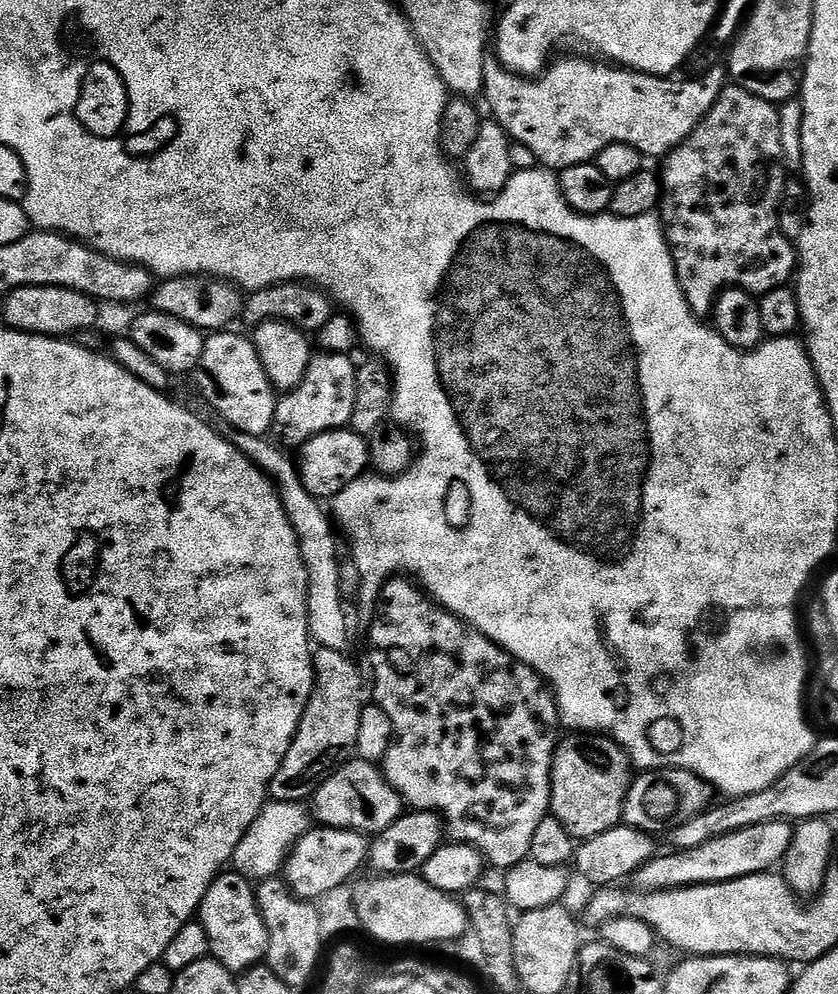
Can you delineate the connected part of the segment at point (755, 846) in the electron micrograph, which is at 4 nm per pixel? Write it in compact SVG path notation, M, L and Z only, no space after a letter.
M771 820L758 826L746 826L746 830L734 830L714 838L694 850L669 851L669 856L657 854L638 869L630 884L637 892L665 892L671 888L689 888L695 884L717 884L737 880L750 874L771 872L783 861L794 828L787 820Z

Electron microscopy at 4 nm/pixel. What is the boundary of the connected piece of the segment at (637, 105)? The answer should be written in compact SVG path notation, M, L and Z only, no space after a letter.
M495 58L485 59L484 62L484 90L482 93L483 99L488 99L488 108L491 119L495 120L497 124L504 127L509 137L515 143L522 146L529 147L536 155L537 161L545 169L548 170L563 170L574 166L575 164L586 164L595 161L596 156L602 150L606 150L606 146L611 144L629 144L634 146L639 152L644 153L645 157L663 158L668 153L673 152L693 130L698 127L706 118L706 114L711 110L713 102L722 94L722 90L726 86L726 72L723 67L712 68L704 76L704 81L700 80L676 80L680 78L665 78L663 76L647 76L644 72L634 72L627 68L619 66L611 66L606 62L593 62L588 58L568 58L572 60L557 59L539 78L525 78L523 76L516 76L512 72L508 72L500 65L500 61Z

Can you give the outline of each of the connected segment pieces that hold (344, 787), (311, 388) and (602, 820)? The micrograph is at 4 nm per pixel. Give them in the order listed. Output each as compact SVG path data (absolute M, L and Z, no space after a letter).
M359 758L349 759L318 786L310 800L310 816L317 825L362 832L372 838L384 832L402 814L400 795L390 786L377 765Z
M331 354L313 355L310 366L306 370L306 378L292 392L285 392L276 402L276 422L274 425L275 435L280 435L279 443L285 449L299 449L310 438L314 438L323 432L334 432L337 428L351 425L354 414L354 398L356 397L356 370L357 365L352 364L353 357L333 356Z
M572 734L569 740L561 739L552 759L551 815L562 824L573 841L589 840L606 830L617 827L624 815L624 799L634 779L634 765L615 740L599 734Z

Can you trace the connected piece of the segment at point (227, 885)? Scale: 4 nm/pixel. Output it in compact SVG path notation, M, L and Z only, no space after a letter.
M228 870L216 877L200 904L198 922L210 938L210 956L234 974L243 974L257 967L268 954L268 931L256 901L253 881Z

